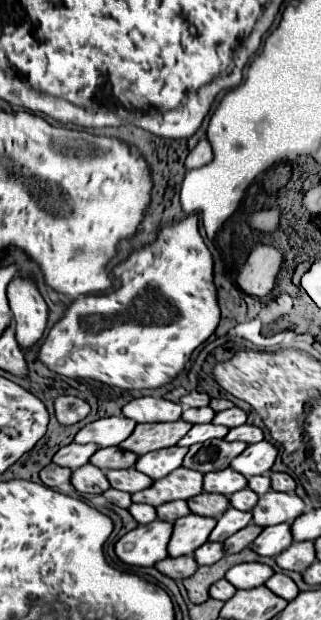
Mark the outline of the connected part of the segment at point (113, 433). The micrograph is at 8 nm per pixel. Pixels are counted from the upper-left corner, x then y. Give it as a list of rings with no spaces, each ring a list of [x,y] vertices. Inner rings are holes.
[[[123,415],[103,417],[85,425],[77,435],[75,443],[97,443],[99,447],[111,447],[123,443],[135,429],[135,421]]]

